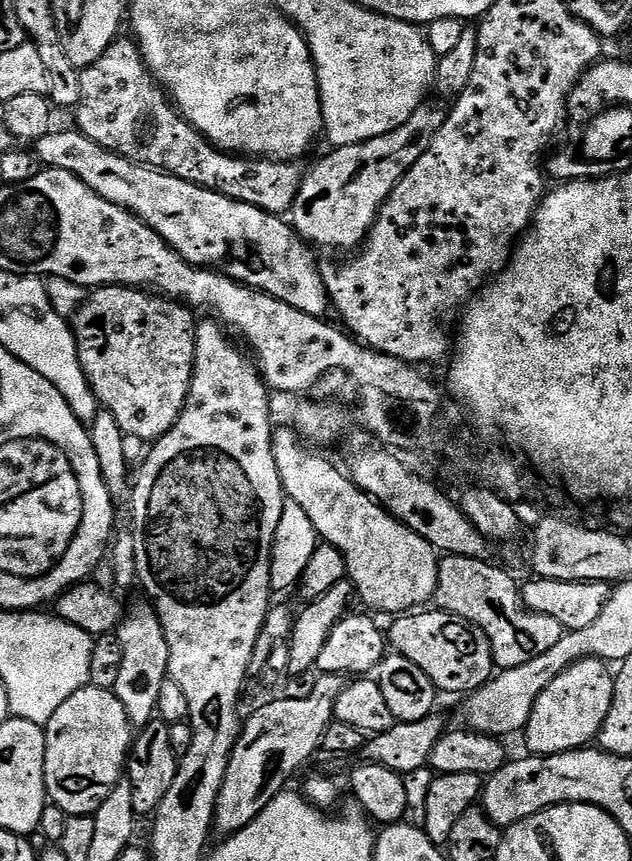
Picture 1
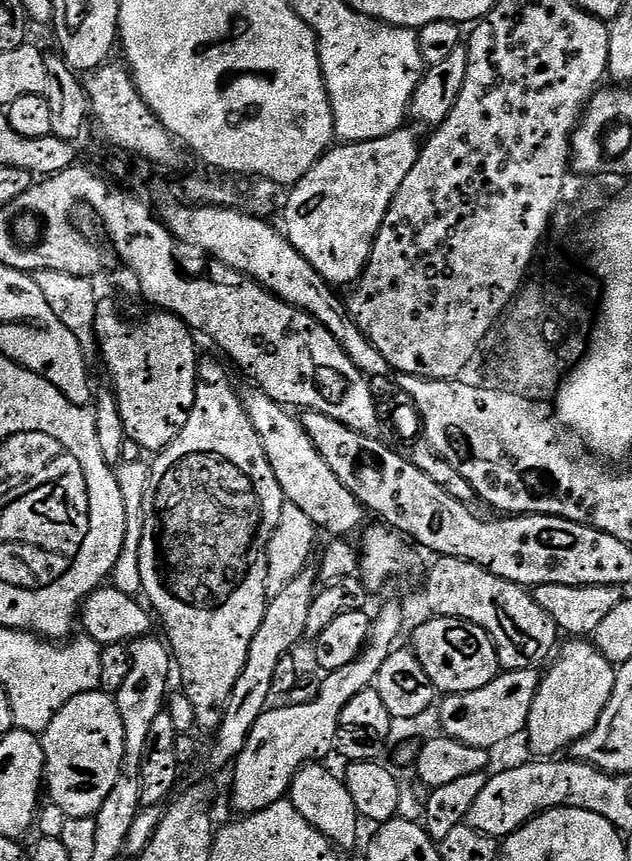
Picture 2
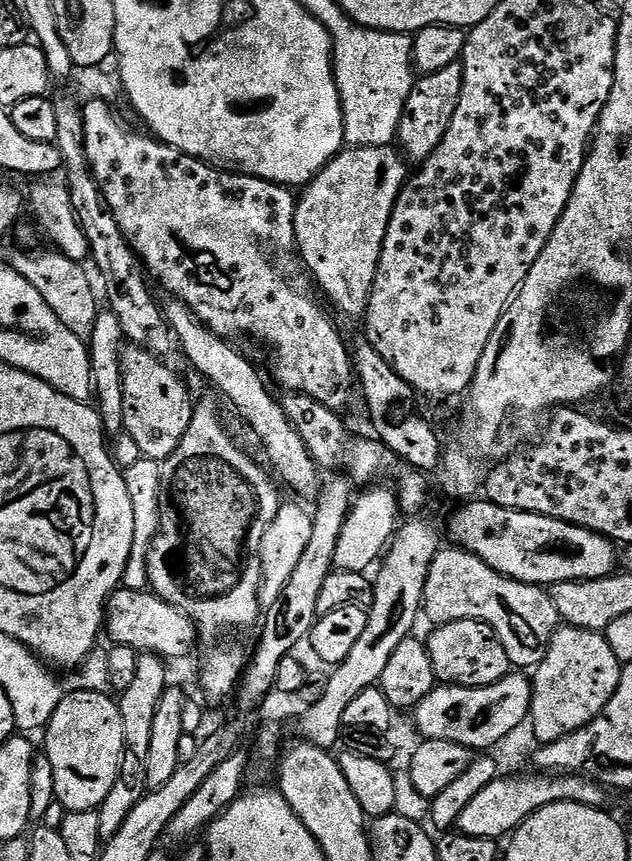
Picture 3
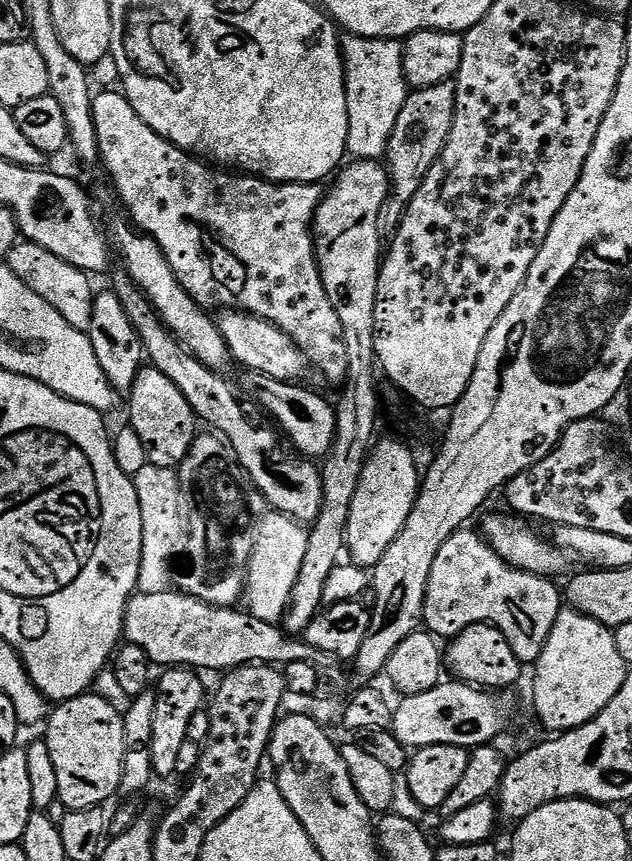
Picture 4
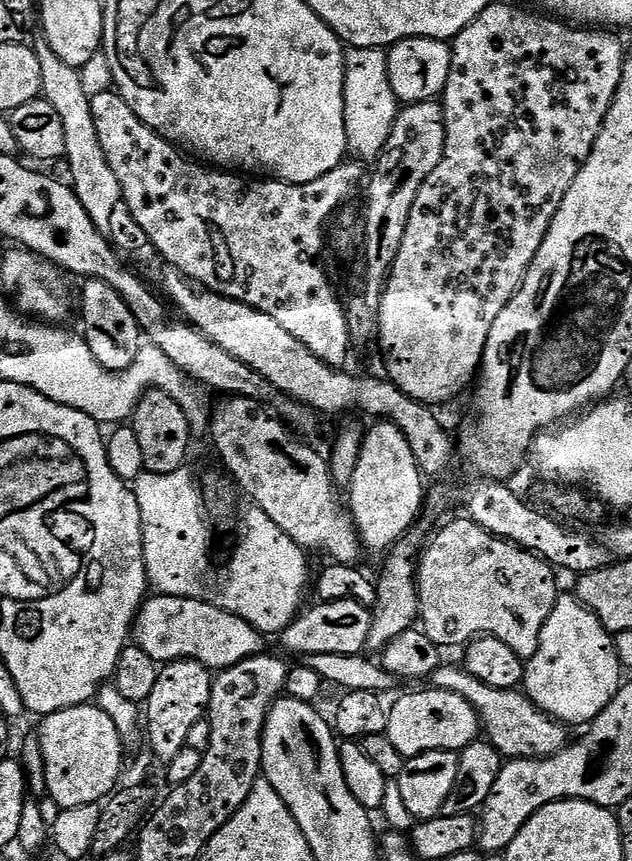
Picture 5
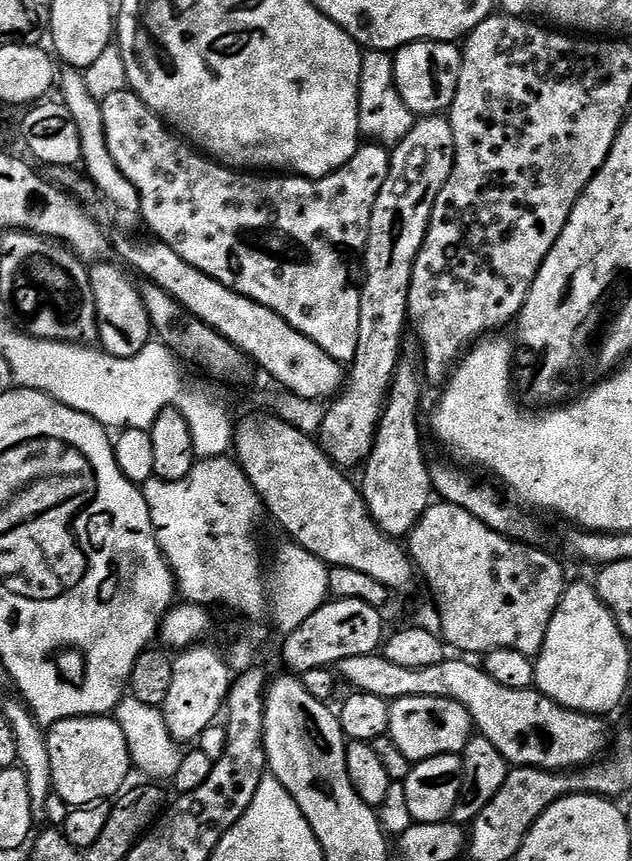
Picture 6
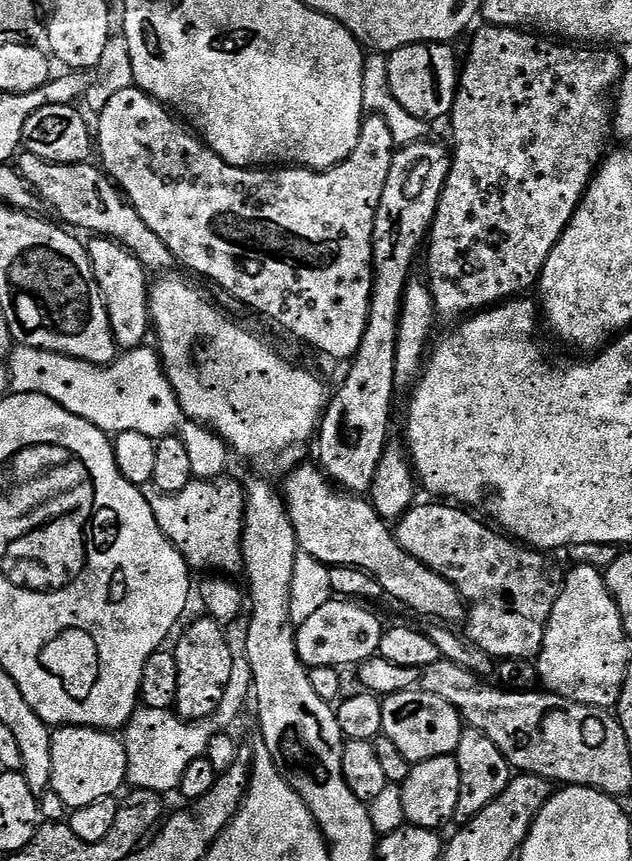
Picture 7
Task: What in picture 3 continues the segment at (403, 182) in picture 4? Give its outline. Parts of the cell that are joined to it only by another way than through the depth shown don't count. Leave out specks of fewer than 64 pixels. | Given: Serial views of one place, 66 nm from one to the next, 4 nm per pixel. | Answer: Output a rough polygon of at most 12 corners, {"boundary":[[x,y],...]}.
{"boundary":[[464,66],[421,75],[402,110],[399,147],[423,162],[458,110]]}

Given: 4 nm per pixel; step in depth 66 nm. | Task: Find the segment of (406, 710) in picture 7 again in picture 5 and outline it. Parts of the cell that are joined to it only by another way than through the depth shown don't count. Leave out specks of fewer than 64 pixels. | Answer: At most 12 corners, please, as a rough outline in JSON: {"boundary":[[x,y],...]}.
{"boundary":[[441,688],[408,692],[388,714],[404,758],[477,743],[480,713]]}

